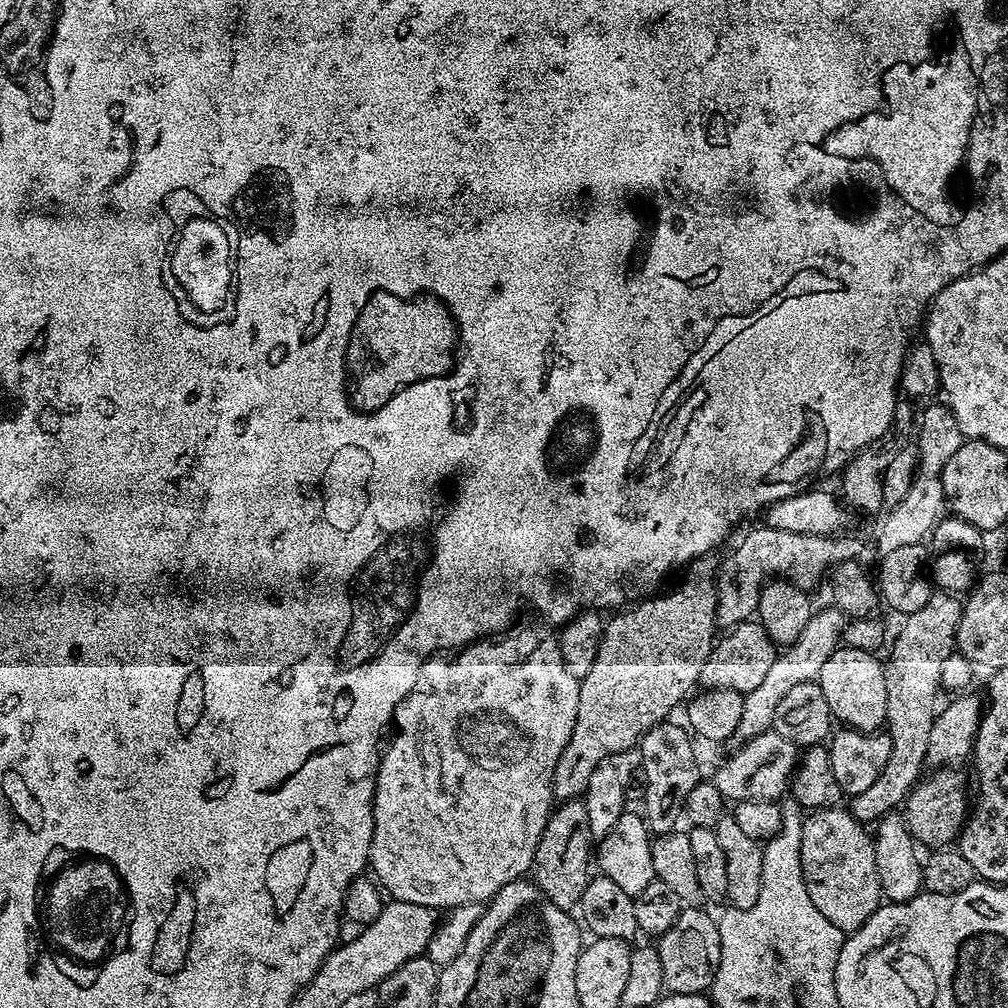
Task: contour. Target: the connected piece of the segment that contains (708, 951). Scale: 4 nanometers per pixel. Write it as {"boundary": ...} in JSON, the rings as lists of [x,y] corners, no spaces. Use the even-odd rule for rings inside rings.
{"boundary":[[[688,906],[678,914],[674,926],[659,937],[656,953],[662,958],[662,982],[668,994],[704,994],[712,987],[712,979],[720,965],[720,929],[714,916],[703,912],[703,907]]]}

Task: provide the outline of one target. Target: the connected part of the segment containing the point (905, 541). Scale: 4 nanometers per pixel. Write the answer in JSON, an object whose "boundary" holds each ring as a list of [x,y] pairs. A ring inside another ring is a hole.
{"boundary":[[[934,403],[928,404],[930,406],[920,420],[920,437],[914,441],[918,454],[914,482],[910,482],[906,498],[887,509],[888,513],[880,524],[880,533],[876,536],[877,553],[898,550],[898,546],[924,544],[945,515],[946,493],[942,490],[942,470],[946,470],[946,462],[954,458],[954,453],[964,444],[965,438],[962,430],[958,430],[958,422],[947,403]]]}

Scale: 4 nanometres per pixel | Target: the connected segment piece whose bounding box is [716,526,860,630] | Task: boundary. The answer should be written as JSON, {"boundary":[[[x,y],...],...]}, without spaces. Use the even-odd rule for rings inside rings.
{"boundary":[[[757,526],[752,528],[736,544],[736,549],[723,561],[719,561],[716,570],[716,622],[721,629],[727,630],[736,624],[743,624],[756,616],[756,607],[764,581],[769,578],[783,578],[805,590],[812,587],[820,579],[829,575],[830,569],[842,563],[859,557],[860,544],[852,534],[837,534],[834,536],[815,536],[814,534],[790,534],[790,530],[774,530]]]}

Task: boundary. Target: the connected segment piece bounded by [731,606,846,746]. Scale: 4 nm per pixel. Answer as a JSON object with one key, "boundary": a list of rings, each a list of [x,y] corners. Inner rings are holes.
{"boundary":[[[828,606],[821,612],[820,609],[813,611],[810,622],[806,622],[806,626],[802,626],[802,634],[798,634],[796,641],[787,645],[777,655],[769,672],[766,673],[765,680],[755,690],[744,693],[742,719],[738,721],[738,730],[734,730],[732,735],[731,743],[733,745],[745,744],[750,738],[758,738],[758,734],[772,731],[774,710],[778,710],[782,698],[786,698],[786,693],[792,687],[807,680],[815,681],[819,677],[826,658],[830,658],[832,651],[841,643],[840,631],[844,628],[844,622],[846,622],[846,616],[835,606]]]}

